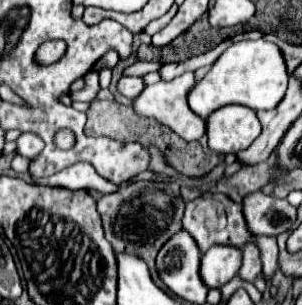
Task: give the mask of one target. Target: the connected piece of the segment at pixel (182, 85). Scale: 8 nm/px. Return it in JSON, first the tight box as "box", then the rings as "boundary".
{"box":[134,72,206,142],"boundary":[[[186,72],[170,82],[158,82],[152,86],[146,86],[144,92],[134,100],[134,110],[140,116],[148,116],[148,118],[156,118],[162,124],[166,124],[170,130],[174,130],[180,138],[192,142],[192,140],[200,140],[206,134],[206,120],[196,116],[192,110],[188,110],[188,92],[196,86],[196,74],[194,72]]]}

